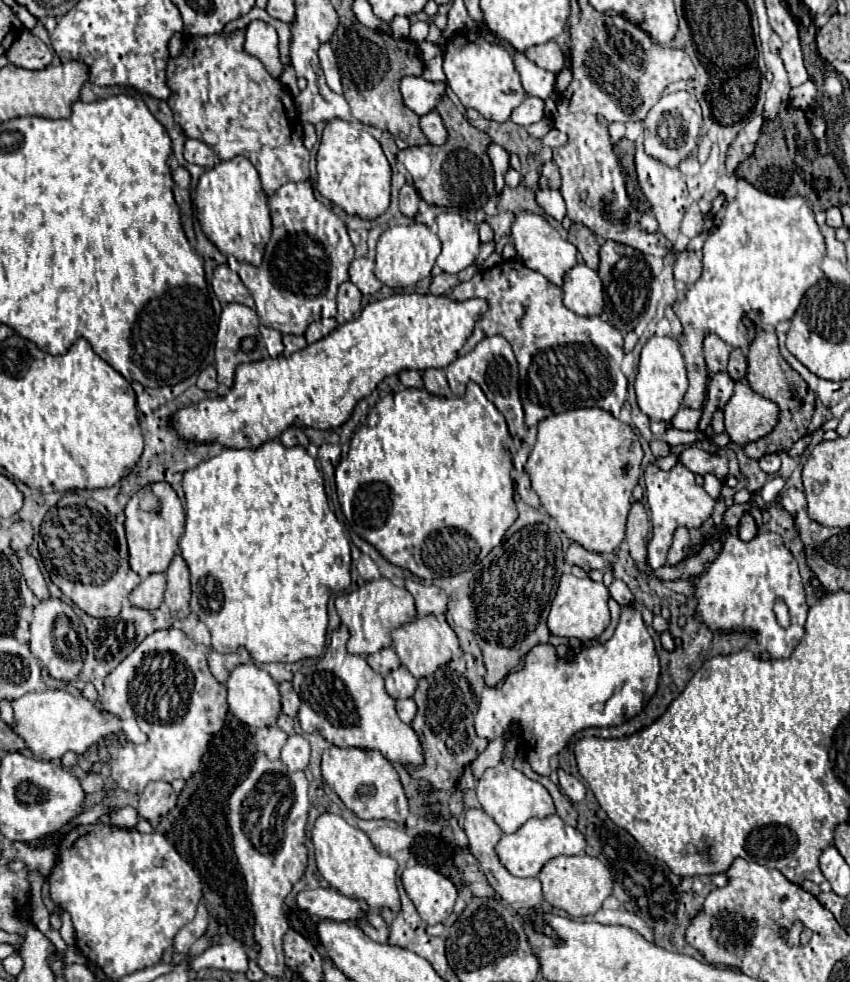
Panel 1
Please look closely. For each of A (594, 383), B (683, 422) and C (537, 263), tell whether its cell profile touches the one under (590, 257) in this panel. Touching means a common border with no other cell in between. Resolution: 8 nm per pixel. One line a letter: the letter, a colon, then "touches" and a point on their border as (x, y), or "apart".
A: apart
B: apart
C: touches (575, 247)

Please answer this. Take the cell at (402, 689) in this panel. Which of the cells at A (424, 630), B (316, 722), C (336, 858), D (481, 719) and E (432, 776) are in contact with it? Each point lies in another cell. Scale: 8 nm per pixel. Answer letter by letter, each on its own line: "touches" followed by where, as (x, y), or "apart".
A: touches (409, 671)
B: touches (386, 690)
C: apart
D: apart
E: touches (416, 689)

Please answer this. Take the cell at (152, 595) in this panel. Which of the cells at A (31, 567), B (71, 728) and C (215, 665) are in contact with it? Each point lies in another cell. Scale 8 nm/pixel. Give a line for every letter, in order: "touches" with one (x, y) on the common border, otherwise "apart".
A: apart
B: apart
C: apart

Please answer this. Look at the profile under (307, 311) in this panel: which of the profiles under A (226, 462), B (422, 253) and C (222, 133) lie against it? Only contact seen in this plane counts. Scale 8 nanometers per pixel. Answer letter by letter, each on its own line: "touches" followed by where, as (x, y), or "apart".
A: apart
B: touches (376, 275)
C: touches (287, 182)

